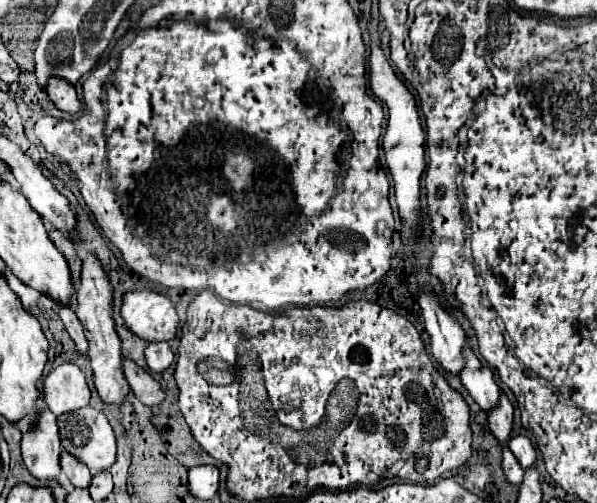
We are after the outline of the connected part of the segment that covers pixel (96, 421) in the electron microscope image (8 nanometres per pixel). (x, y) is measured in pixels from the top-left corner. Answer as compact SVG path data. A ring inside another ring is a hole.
M83 407L81 411L61 415L57 419L57 423L59 423L59 435L61 435L63 449L69 451L71 455L79 457L83 463L87 463L91 473L107 469L109 465L115 463L115 451L117 451L115 449L115 433L113 433L113 427L109 425L103 411L97 411L93 407Z

